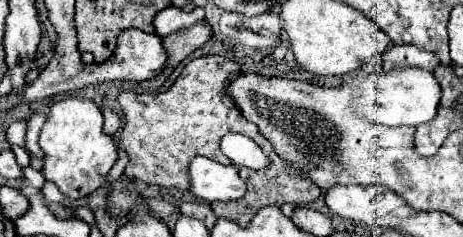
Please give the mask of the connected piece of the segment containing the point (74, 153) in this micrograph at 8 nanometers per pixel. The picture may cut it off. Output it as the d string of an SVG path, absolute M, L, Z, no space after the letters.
M69 96L65 100L59 100L51 106L49 118L41 128L39 134L39 146L45 152L45 162L43 162L43 174L49 182L57 184L57 188L71 200L83 198L91 192L95 192L99 186L105 184L105 178L109 174L109 170L113 168L113 164L117 162L117 146L113 142L111 136L107 136L103 132L103 114L99 110L99 106L89 100L89 98L75 98Z

